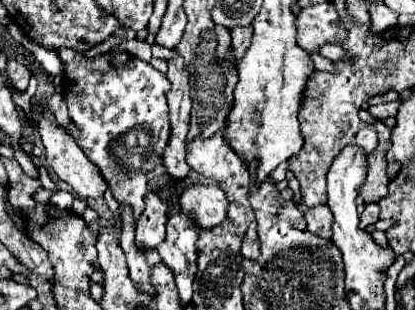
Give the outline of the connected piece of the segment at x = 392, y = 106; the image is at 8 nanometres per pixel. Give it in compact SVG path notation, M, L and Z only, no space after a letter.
M393 101L393 103L381 103L381 105L371 105L369 107L369 113L377 119L387 119L387 117L395 117L397 113L397 107L399 107L399 101Z

